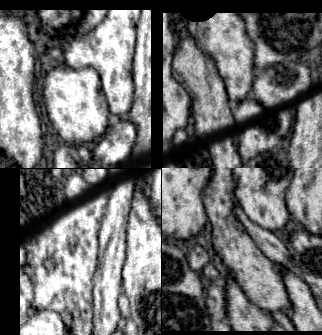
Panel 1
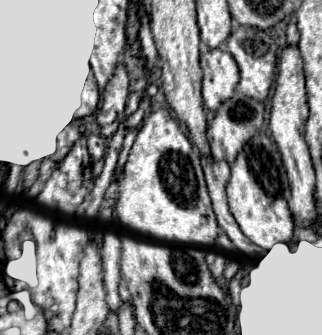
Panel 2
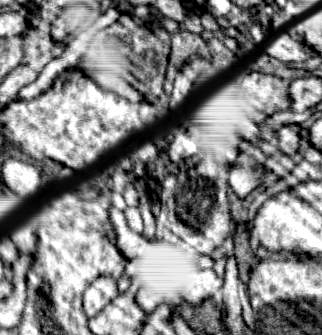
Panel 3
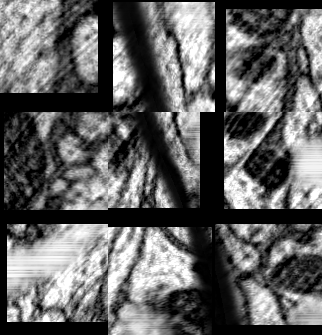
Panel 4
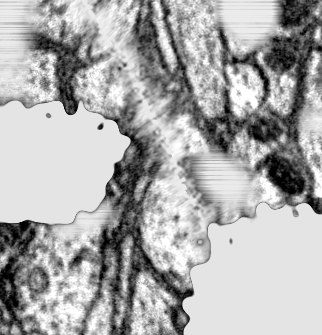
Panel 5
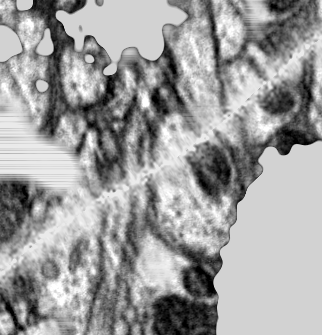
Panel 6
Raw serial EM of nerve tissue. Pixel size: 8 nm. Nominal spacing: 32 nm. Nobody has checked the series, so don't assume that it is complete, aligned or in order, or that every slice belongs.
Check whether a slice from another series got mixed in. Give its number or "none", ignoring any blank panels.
3

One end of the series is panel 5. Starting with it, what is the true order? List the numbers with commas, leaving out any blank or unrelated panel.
5, 2, 6, 4, 1

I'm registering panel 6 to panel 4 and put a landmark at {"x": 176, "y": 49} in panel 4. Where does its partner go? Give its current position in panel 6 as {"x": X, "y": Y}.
{"x": 210, "y": 27}

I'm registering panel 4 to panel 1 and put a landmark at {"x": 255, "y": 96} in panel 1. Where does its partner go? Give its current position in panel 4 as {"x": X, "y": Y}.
{"x": 209, "y": 91}

